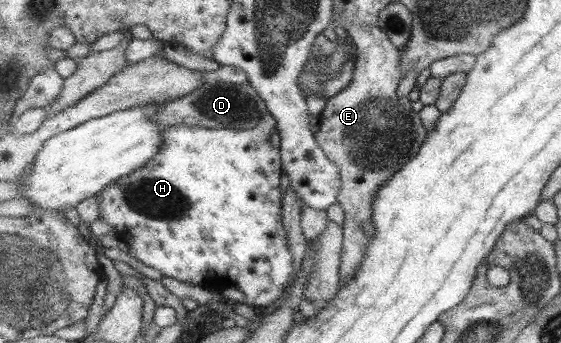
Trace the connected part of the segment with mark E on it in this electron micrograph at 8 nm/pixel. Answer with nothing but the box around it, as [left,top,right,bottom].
[317,22,430,284]

